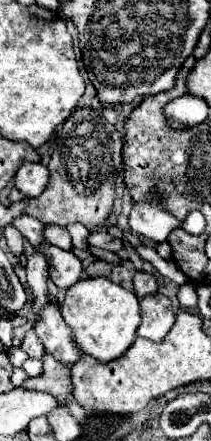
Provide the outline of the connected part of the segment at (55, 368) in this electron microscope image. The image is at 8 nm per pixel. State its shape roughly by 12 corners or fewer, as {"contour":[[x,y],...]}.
{"contour":[[43,356],[43,372],[23,388],[49,392],[67,406],[73,392],[69,366]]}

